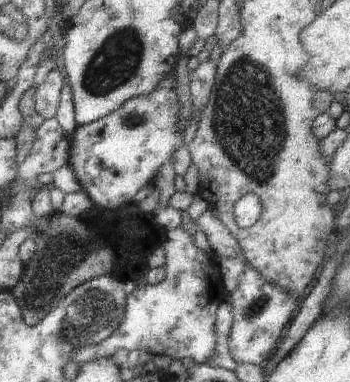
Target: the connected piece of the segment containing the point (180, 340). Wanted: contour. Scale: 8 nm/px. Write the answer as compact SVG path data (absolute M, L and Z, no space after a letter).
M181 227L166 233L162 246L166 251L165 263L166 277L162 283L147 285L134 290L128 297L126 317L121 325L106 341L100 344L84 346L77 349L71 356L73 363L83 363L97 360L101 357L113 357L117 350L143 350L153 355L170 356L172 359L192 358L195 363L207 363L213 365L210 360L217 350L218 312L223 302L227 300L228 293L223 287L223 280L219 273L219 256L215 251L200 250L195 246L193 236L182 230Z

